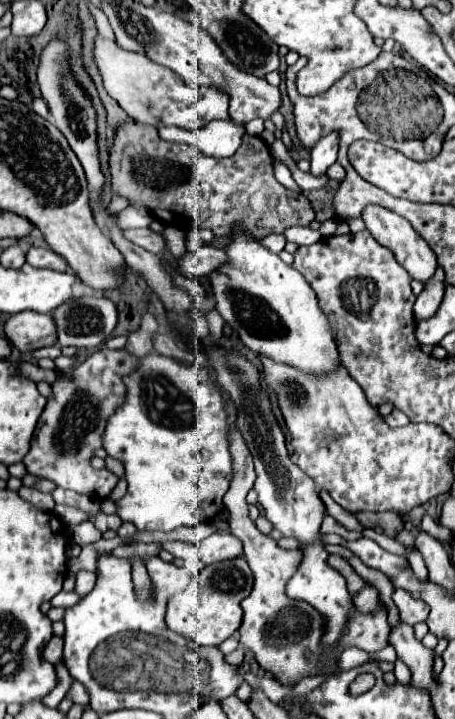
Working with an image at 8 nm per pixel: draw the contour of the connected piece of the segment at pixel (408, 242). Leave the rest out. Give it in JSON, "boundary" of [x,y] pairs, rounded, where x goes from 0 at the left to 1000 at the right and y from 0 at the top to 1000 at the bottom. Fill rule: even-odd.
{"boundary":[[[811,287],[798,298],[798,309],[807,314],[807,320],[820,325],[820,331],[829,337],[837,337],[842,345],[859,348],[864,356],[873,359],[873,364],[899,378],[899,384],[908,389],[921,389],[925,395],[938,395],[960,373],[960,359],[952,353],[952,348],[921,331],[921,325],[899,314],[899,309],[890,309],[890,303],[846,292],[846,289],[829,289],[829,287]]]}

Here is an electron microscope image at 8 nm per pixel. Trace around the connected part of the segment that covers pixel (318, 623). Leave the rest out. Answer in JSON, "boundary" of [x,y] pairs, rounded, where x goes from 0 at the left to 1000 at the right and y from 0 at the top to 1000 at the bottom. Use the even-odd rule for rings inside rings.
{"boundary":[[[477,537],[477,540],[495,554],[499,609],[503,609],[508,637],[512,637],[512,668],[508,668],[503,684],[490,693],[490,701],[508,715],[508,723],[503,723],[508,740],[534,754],[534,765],[538,765],[534,771],[538,771],[547,790],[556,793],[556,804],[560,804],[552,826],[530,837],[538,857],[534,857],[534,868],[525,873],[525,882],[530,882],[525,898],[538,904],[552,904],[560,910],[565,921],[578,926],[578,932],[596,935],[618,951],[644,951],[644,949],[662,946],[666,940],[697,937],[697,929],[670,915],[670,907],[684,904],[692,912],[705,910],[701,890],[710,882],[710,860],[697,857],[697,848],[688,848],[679,840],[670,840],[662,834],[640,834],[626,829],[626,812],[648,798],[648,793],[662,782],[662,768],[613,762],[604,751],[596,751],[587,743],[574,743],[560,734],[560,729],[543,720],[538,690],[556,679],[556,670],[560,670],[556,634],[552,634],[547,623],[538,620],[530,601],[521,598],[521,570],[516,570],[503,548],[486,537]]]}

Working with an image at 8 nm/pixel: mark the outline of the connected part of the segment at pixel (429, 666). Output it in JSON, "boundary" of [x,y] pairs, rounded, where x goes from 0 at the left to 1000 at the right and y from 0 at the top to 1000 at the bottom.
{"boundary":[[[890,865],[864,871],[855,882],[855,896],[873,904],[873,912],[903,929],[908,954],[943,960],[956,951],[952,907],[912,887],[908,871]]]}

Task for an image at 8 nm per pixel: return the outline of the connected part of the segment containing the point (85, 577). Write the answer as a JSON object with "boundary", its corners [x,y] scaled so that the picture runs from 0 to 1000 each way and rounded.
{"boundary":[[[169,796],[165,807],[165,826],[191,829],[209,815],[209,796]]]}

